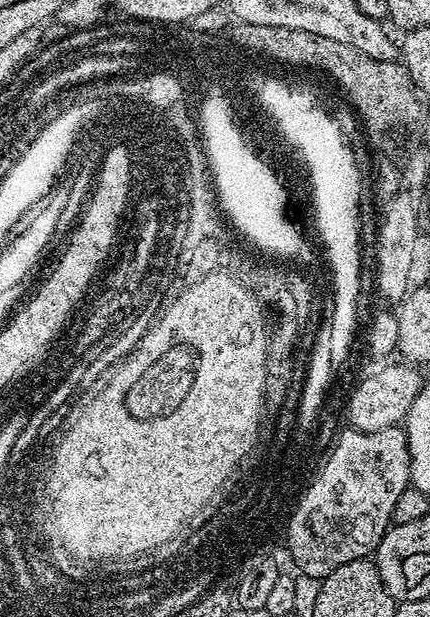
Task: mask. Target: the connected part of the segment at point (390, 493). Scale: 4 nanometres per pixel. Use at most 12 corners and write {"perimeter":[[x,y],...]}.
{"perimeter":[[401,427],[347,430],[292,508],[302,575],[373,555],[411,487]]}

